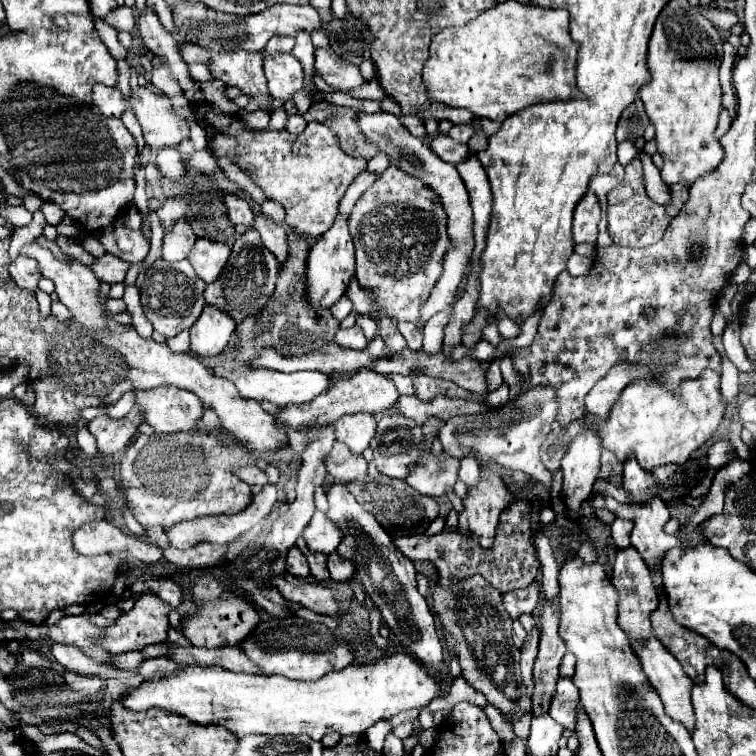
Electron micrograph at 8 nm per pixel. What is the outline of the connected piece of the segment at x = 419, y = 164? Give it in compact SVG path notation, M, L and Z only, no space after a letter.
M378 112L378 114L360 114L360 118L356 120L364 132L364 136L374 142L380 152L386 152L392 162L398 162L400 168L416 178L420 178L424 184L428 184L440 198L446 216L448 216L448 234L450 234L450 242L452 246L448 248L446 256L444 256L444 270L440 280L436 282L436 286L432 288L430 298L424 302L422 310L420 310L420 320L416 322L416 328L424 328L424 324L438 312L446 310L456 296L456 290L464 278L468 260L472 256L474 250L474 236L473 236L473 212L470 205L468 190L464 188L464 182L460 180L460 174L456 172L456 168L444 160L440 160L440 156L436 156L436 152L432 152L432 148L424 146L418 138L414 138L406 126L392 114L386 112Z

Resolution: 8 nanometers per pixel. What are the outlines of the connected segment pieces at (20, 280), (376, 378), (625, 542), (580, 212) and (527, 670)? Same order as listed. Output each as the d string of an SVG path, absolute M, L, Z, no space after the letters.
M18 256L16 260L10 262L10 274L20 288L36 294L40 280L40 268L36 268L36 260L28 256Z
M360 370L356 374L352 374L350 378L342 378L338 380L332 388L328 388L328 392L322 392L320 396L316 396L316 400L300 404L300 406L286 406L278 416L276 422L282 430L286 430L288 426L292 428L302 428L302 426L322 426L322 424L334 424L336 420L340 420L346 414L358 414L358 412L386 412L388 408L392 408L396 404L396 400L400 398L396 386L392 380L388 380L386 376L374 372L374 370Z
M614 520L612 528L612 538L620 550L630 546L630 532L632 532L632 522L630 520Z
M588 190L576 210L574 210L574 222L572 222L572 236L574 242L588 242L588 244L596 244L596 236L598 236L598 222L600 222L600 206L596 200L596 194L592 190Z
M534 626L534 628L528 632L528 638L526 638L524 646L522 646L520 668L522 668L522 682L526 684L528 694L532 694L532 690L534 690L532 666L534 666L534 660L536 660L536 654L538 654L538 638L540 638L540 628Z

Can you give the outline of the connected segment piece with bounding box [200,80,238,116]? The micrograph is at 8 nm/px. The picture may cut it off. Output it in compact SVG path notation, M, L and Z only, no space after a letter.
M216 80L216 82L208 82L208 84L200 84L200 86L204 90L206 102L210 102L212 106L216 106L220 112L224 112L228 116L234 116L238 112L236 104L224 96L224 90L226 90L226 84L224 82Z

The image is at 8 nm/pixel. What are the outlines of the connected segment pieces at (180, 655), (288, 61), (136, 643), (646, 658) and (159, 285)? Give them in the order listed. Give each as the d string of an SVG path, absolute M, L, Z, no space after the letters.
M170 646L170 658L184 664L200 664L202 668L218 666L230 672L244 672L244 674L256 674L256 666L244 652L240 652L238 646L224 646L224 648L182 648L182 646Z
M292 54L264 56L264 72L272 98L290 100L304 86L302 64Z
M142 594L134 608L124 612L122 618L118 618L118 622L110 628L106 628L106 638L100 640L100 646L112 654L124 654L124 652L132 652L132 650L142 650L146 646L152 644L160 644L160 642L168 642L168 630L170 630L170 622L168 622L168 614L170 614L170 604L164 604L156 594Z
M654 636L650 640L646 640L646 642L632 640L632 646L634 646L634 650L636 650L636 654L638 654L640 662L642 662L642 668L646 672L648 680L654 684L656 692L660 694L668 716L672 716L672 720L684 724L688 728L688 732L692 734L692 728L694 728L694 712L692 712L692 702L690 702L690 690L692 690L692 684L694 682L686 676L686 672L678 664L678 660Z
M156 260L156 264L146 272L146 280L140 288L140 302L144 308L146 318L152 322L154 330L164 334L166 338L172 338L180 334L182 330L190 328L202 308L204 308L204 280L200 280L188 260L180 262L168 262L168 260Z

